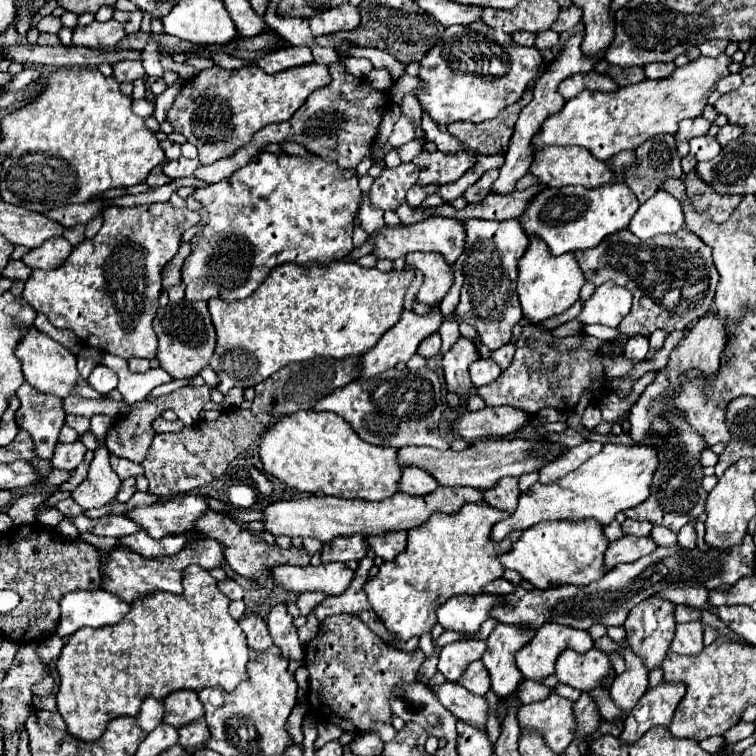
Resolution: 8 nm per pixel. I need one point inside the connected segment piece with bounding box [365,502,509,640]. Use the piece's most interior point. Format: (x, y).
(450, 554)

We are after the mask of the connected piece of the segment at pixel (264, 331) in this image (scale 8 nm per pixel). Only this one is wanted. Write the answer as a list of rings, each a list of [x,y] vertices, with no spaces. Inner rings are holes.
[[[335,260],[333,264],[281,264],[265,278],[265,284],[247,296],[245,300],[225,302],[221,298],[211,298],[209,312],[217,330],[217,350],[211,356],[211,368],[219,378],[219,390],[227,394],[233,386],[249,388],[257,386],[261,380],[275,374],[279,368],[291,362],[311,360],[315,356],[347,358],[363,356],[371,350],[379,338],[399,322],[403,312],[403,298],[413,280],[413,270],[391,270],[379,272],[377,268],[363,268],[355,262]]]

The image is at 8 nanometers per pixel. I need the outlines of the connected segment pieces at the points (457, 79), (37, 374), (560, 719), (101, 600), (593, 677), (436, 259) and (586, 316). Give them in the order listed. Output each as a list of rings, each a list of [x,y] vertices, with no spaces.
[[[481,20],[467,26],[449,26],[441,44],[431,48],[425,60],[419,62],[417,78],[423,82],[423,88],[417,92],[417,98],[437,124],[449,126],[459,120],[485,122],[521,98],[529,82],[535,80],[541,62],[537,48],[513,44],[511,36],[489,28]]]
[[[37,328],[27,330],[25,338],[21,338],[21,344],[17,344],[17,348],[15,348],[15,356],[21,360],[25,380],[41,392],[57,394],[61,398],[65,398],[67,394],[89,396],[89,398],[95,400],[101,398],[101,394],[95,392],[93,388],[89,388],[87,382],[81,382],[81,376],[77,372],[77,358],[67,348],[63,348],[59,342],[51,340],[47,334],[39,332]]]
[[[551,692],[547,700],[527,704],[519,708],[519,726],[525,730],[537,730],[545,736],[545,742],[553,752],[561,754],[573,740],[575,716],[573,704],[567,698]]]
[[[69,592],[61,598],[61,624],[57,634],[69,636],[83,626],[113,626],[125,618],[129,604],[111,592]]]
[[[567,648],[561,652],[555,664],[555,676],[559,682],[569,684],[581,692],[589,692],[597,686],[601,686],[601,680],[611,672],[611,662],[605,652],[591,648],[589,652],[573,652]]]
[[[409,252],[405,262],[423,274],[423,284],[417,292],[417,300],[429,306],[441,302],[453,284],[453,272],[445,258],[437,252]]]
[[[605,282],[595,288],[591,298],[583,302],[577,320],[581,324],[603,324],[609,328],[617,328],[619,322],[629,314],[629,308],[631,292],[611,282]]]

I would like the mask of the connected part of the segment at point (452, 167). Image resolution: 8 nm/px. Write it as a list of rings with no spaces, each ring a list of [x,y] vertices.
[[[429,152],[429,156],[421,156],[419,162],[415,162],[421,168],[418,184],[449,184],[459,180],[473,164],[477,162],[475,156],[469,152]]]

